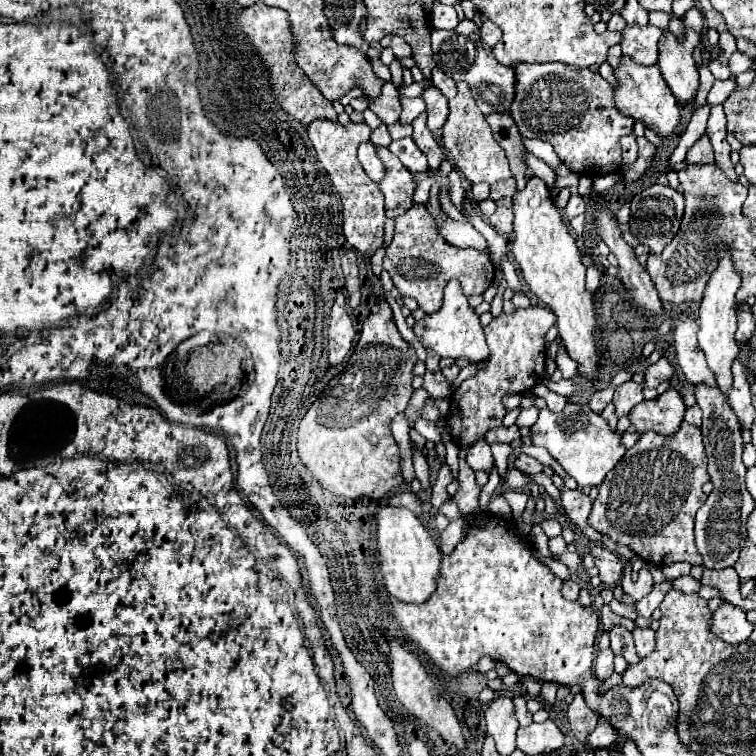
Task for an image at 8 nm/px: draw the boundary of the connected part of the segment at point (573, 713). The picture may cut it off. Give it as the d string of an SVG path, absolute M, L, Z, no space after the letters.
M575 694L573 702L569 704L569 724L571 724L571 730L575 732L575 736L587 744L587 734L597 726L597 720L599 716L585 704L583 700L583 694Z

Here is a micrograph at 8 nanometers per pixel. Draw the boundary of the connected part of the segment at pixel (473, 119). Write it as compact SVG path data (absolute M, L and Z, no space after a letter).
M457 82L457 96L453 100L449 100L449 118L441 130L441 140L445 150L453 156L455 166L465 174L465 178L471 184L479 184L479 182L487 182L487 184L495 184L501 180L507 180L511 176L509 164L507 164L507 156L503 152L503 148L495 142L493 132L483 116L483 112L479 110L479 106L473 100L471 88L465 82Z

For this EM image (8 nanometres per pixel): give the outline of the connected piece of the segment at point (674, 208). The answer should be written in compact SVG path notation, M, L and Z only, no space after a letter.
M651 184L639 194L631 198L631 234L641 242L651 248L651 252L663 252L663 248L673 240L675 232L679 230L679 222L683 216L683 194L673 190L671 186L661 186L661 184Z

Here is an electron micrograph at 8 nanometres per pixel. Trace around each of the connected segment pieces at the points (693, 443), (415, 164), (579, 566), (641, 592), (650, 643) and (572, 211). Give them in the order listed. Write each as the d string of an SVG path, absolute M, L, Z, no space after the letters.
M683 422L671 436L645 432L605 476L589 524L611 540L627 544L635 554L655 566L683 560L703 566L703 558L695 546L693 520L695 512L707 500L701 490L705 482L709 482L707 454L697 426Z
M403 138L403 140L393 140L389 144L389 150L411 170L411 172L425 172L427 170L427 156L417 148L413 138Z
M565 552L560 555L552 555L554 560L559 560L563 564L567 565L567 567L575 572L577 576L586 582L586 584L590 584L590 577L586 573L586 568L582 563L582 559L580 559L579 555L576 552Z
M630 562L625 564L625 572L623 572L623 578L621 578L621 586L623 586L623 590L625 590L629 596L633 596L635 600L639 600L641 596L645 596L645 594L649 592L651 584L653 584L653 578L651 578L647 566L641 568L639 580L633 582L633 580L631 580L631 564Z
M635 628L633 638L639 658L647 658L651 652L655 652L655 632L651 628Z
M571 196L569 198L569 202L567 202L567 206L565 206L565 218L575 218L577 214L583 214L585 212L585 200L583 200L583 196Z

